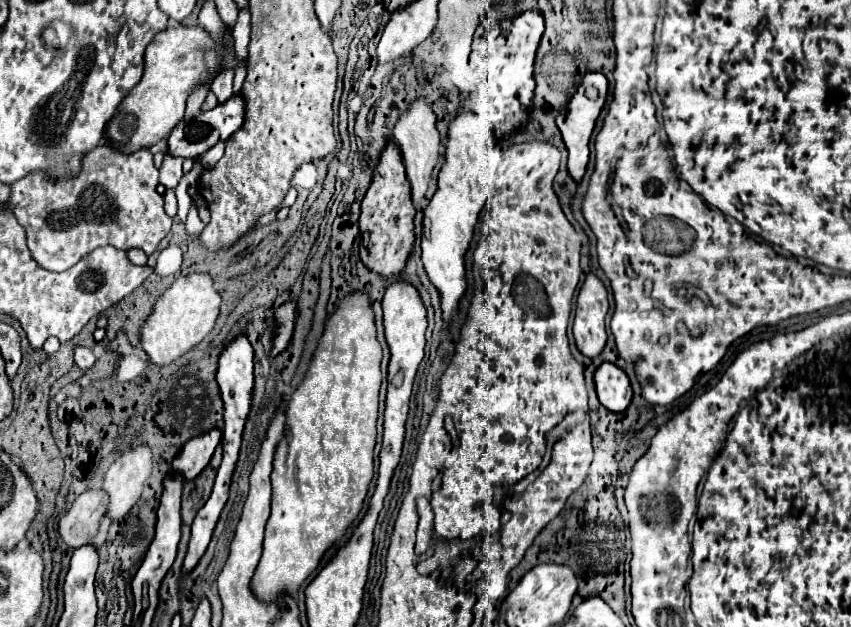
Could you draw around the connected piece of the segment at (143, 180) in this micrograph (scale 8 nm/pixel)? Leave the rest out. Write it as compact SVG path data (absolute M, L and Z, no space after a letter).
M102 144L84 158L82 172L72 180L50 180L42 172L32 172L20 182L10 186L10 208L14 202L14 216L24 226L28 236L28 248L34 260L52 272L72 268L80 258L100 246L114 246L120 250L140 248L152 254L160 240L170 232L172 218L164 212L164 200L156 192L158 168L152 162L148 148L140 148L132 154L124 154L110 144Z

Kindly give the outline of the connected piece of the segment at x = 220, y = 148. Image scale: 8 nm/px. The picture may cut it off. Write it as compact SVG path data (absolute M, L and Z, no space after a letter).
M220 140L216 146L212 146L212 148L202 156L202 166L204 166L204 168L212 168L212 166L222 158L222 154L224 154L224 142Z

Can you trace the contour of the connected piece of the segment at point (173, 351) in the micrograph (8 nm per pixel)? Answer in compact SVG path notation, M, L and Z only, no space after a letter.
M188 274L178 278L156 302L144 328L140 330L142 348L150 356L154 366L166 366L184 356L188 350L198 346L214 328L220 314L220 294L214 288L212 276Z

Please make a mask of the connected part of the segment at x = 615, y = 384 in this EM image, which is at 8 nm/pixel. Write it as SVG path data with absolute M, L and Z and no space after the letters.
M604 362L598 366L594 374L598 400L612 412L624 412L632 400L632 388L628 376L622 368L612 362Z

